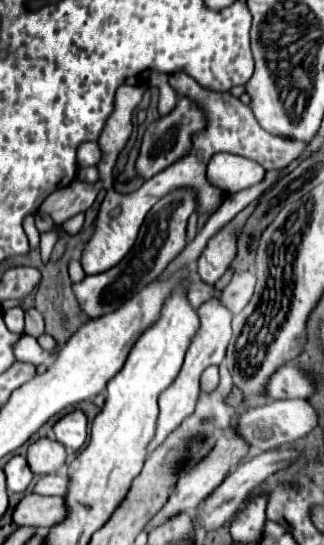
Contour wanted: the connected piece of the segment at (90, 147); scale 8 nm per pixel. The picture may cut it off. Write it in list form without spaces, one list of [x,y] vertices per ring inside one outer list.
[[[85,142],[83,146],[79,146],[77,150],[77,162],[81,168],[87,168],[87,166],[97,166],[103,158],[103,152],[99,148],[97,142]]]

